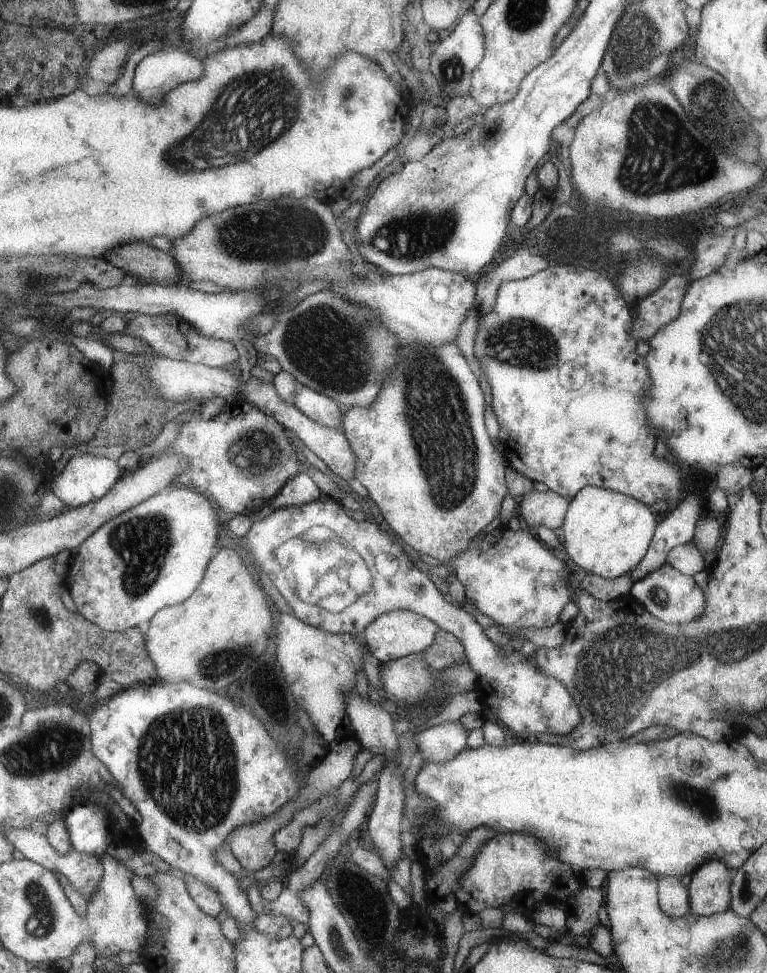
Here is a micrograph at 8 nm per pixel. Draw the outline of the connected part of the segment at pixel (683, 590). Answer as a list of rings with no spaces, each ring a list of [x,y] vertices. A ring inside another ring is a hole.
[[[664,563],[656,570],[642,574],[633,582],[630,595],[648,614],[660,619],[663,623],[689,623],[700,617],[703,611],[703,594],[701,588],[693,582],[691,576],[682,574]]]

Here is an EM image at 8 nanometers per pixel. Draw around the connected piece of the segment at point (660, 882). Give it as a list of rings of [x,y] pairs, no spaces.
[[[659,875],[656,878],[659,908],[670,918],[681,917],[688,912],[687,890],[681,886],[679,879],[666,875]]]

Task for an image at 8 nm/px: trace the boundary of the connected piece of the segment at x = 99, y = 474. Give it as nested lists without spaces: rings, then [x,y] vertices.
[[[77,454],[67,462],[61,474],[52,478],[52,492],[67,507],[81,507],[104,498],[122,476],[121,466],[117,464],[117,460],[99,458],[99,456],[90,456],[89,454]]]

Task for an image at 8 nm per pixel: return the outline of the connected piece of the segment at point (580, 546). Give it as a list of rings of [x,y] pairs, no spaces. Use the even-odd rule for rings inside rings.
[[[586,485],[569,500],[558,532],[563,536],[561,548],[575,565],[604,580],[612,580],[629,573],[644,558],[656,526],[650,507],[622,493]]]

